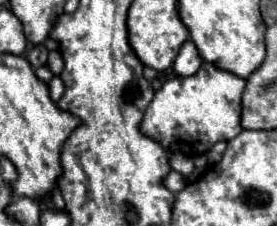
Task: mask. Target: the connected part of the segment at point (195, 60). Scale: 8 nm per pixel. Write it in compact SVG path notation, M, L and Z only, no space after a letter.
M186 41L174 61L174 71L178 77L190 77L192 73L196 73L196 69L200 69L202 65L202 57L198 55L198 49L192 41Z

